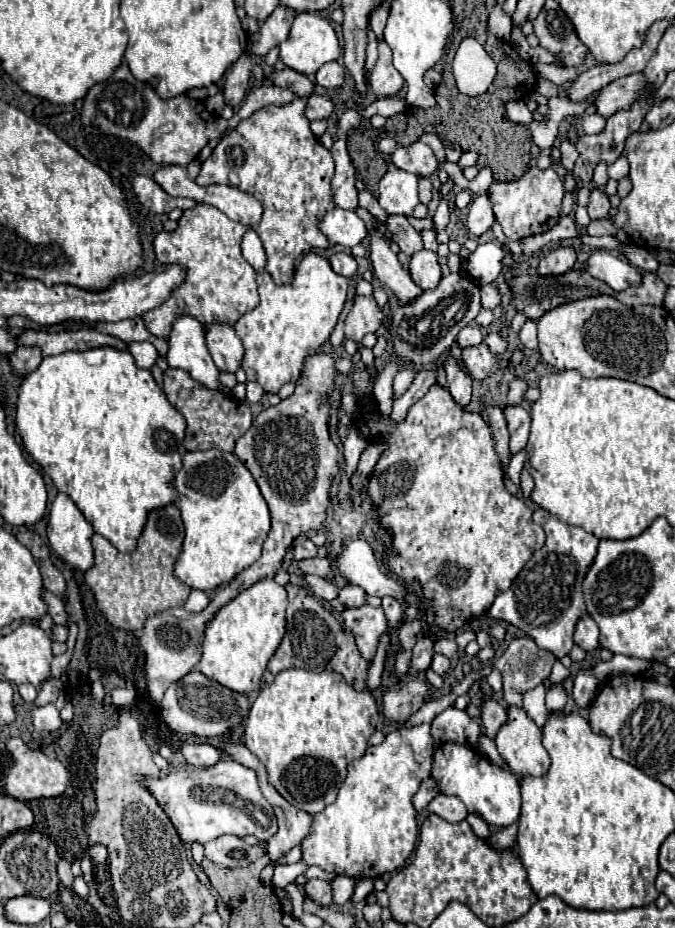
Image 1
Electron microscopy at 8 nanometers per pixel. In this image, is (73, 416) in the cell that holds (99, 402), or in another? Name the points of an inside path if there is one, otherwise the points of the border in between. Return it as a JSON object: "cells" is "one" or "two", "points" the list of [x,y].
{"cells":"one","points":[[86,408]]}

